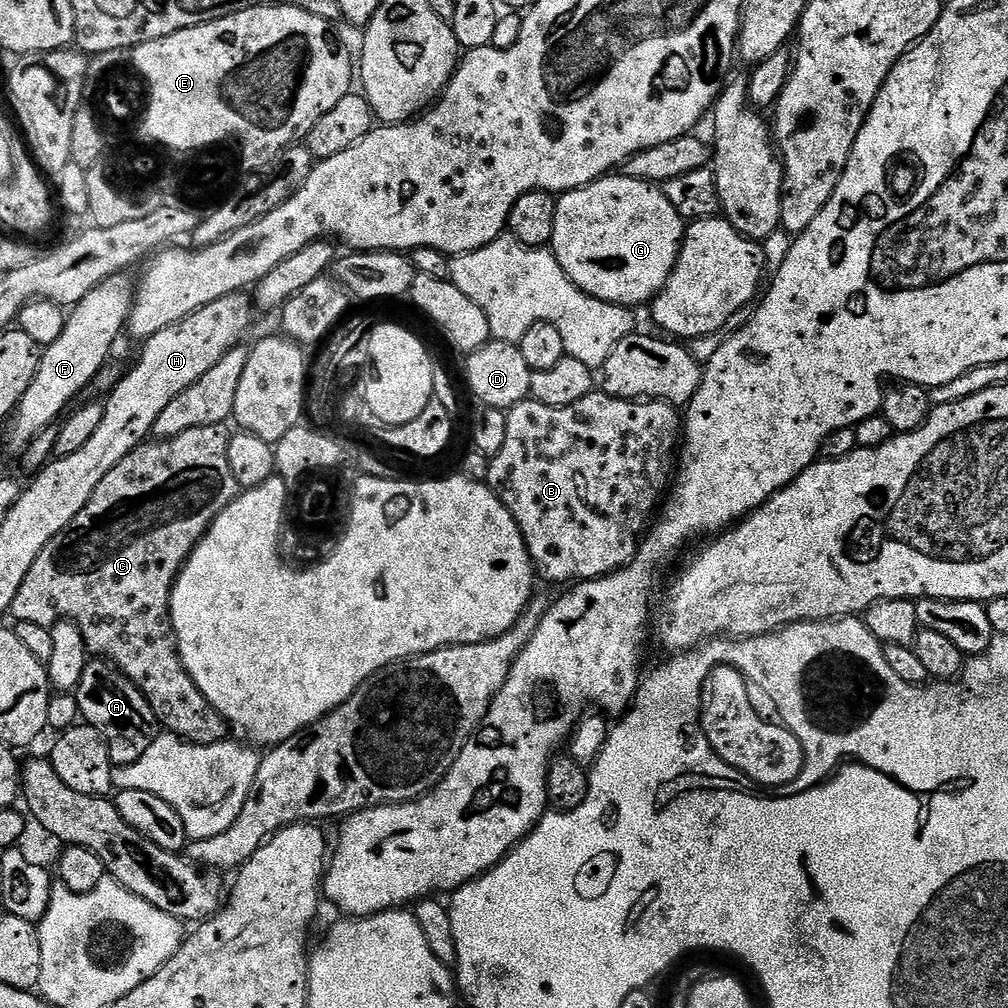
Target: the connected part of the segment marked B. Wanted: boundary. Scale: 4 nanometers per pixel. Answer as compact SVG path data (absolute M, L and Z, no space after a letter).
M594 390L586 394L586 398L578 398L574 406L542 406L542 402L531 398L523 400L513 408L507 409L506 442L498 454L488 461L488 488L510 510L514 522L518 522L518 530L522 530L522 538L526 542L526 550L532 559L532 566L537 577L540 576L550 583L567 585L569 582L581 580L597 580L599 576L609 576L619 568L625 568L650 527L666 493L670 488L670 481L674 476L674 469L678 464L678 445L682 440L682 416L673 405L665 404L663 400L619 400L607 396L602 390Z

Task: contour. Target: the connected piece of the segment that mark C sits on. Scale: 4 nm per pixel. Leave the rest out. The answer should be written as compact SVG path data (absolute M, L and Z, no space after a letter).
M224 424L198 426L194 430L186 430L186 434L178 434L169 440L153 439L151 442L142 443L133 452L126 454L126 458L122 458L122 462L118 462L118 466L114 466L114 470L110 470L110 474L106 474L106 478L102 478L102 482L98 482L98 490L94 490L90 502L86 502L86 506L77 514L74 522L70 526L66 526L66 530L62 530L57 536L50 538L50 542L42 550L42 554L38 554L38 558L34 558L34 566L30 566L30 574L26 574L26 578L22 582L22 590L18 590L10 609L11 615L16 615L17 621L38 622L38 626L47 628L51 628L59 620L74 621L78 630L82 632L82 638L89 653L93 657L107 660L123 676L130 678L130 682L134 682L134 686L138 686L138 690L150 702L156 715L157 725L165 733L178 736L189 744L218 744L227 737L224 735L229 735L230 732L228 723L221 718L218 710L214 710L210 706L210 702L206 702L202 690L198 690L196 683L186 674L180 661L180 651L176 649L176 636L172 633L172 616L170 614L172 587L176 585L184 563L192 557L196 545L206 535L208 528L218 518L218 514L222 514L222 510L226 510L226 506L230 506L230 502L235 500L238 495L236 479L230 470L230 458L226 458L230 435L229 429L226 429Z

